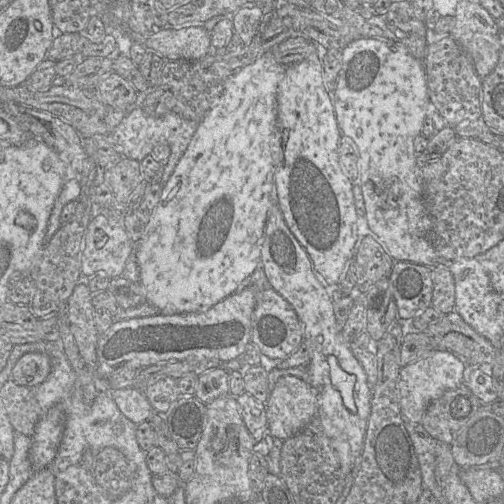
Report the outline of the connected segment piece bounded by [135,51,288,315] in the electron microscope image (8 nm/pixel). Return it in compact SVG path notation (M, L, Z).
M272 51L263 54L255 62L247 65L226 82L226 88L208 114L198 123L198 127L184 154L177 163L168 181L163 185L160 199L153 210L146 230L136 245L136 259L147 302L155 306L160 314L183 314L201 312L209 309L228 296L234 294L239 284L249 277L261 260L262 244L266 227L266 218L270 202L277 202L274 187L275 133L277 121L277 91L288 66L276 62Z

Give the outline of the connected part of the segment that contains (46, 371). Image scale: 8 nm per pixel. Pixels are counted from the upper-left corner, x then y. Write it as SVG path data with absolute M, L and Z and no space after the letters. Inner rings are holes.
M31 352L19 358L11 379L18 385L34 387L47 379L51 372L51 360L45 353Z

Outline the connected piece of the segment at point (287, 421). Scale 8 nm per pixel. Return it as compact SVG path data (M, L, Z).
M283 376L268 398L266 414L271 434L287 440L318 414L317 390L298 377Z

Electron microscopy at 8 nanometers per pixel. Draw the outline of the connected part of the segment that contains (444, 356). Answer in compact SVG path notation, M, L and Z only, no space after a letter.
M434 350L400 370L397 389L399 405L405 421L421 423L428 405L448 390L464 384L464 372L467 363L455 353L448 350Z

